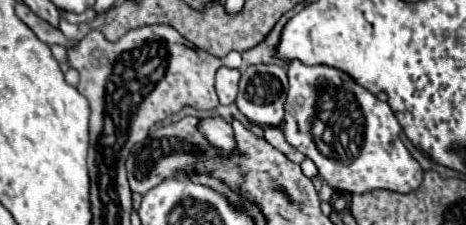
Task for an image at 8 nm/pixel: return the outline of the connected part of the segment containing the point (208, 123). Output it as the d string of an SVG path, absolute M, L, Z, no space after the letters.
M203 118L199 128L215 148L223 152L235 152L235 138L231 124L227 124L221 118Z

